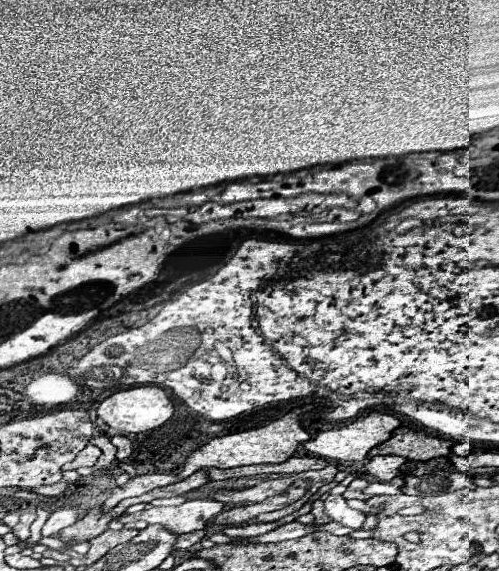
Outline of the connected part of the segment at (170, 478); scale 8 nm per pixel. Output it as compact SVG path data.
M135 475L123 487L115 487L111 491L111 497L101 505L101 509L111 511L121 499L137 497L137 495L149 493L155 487L163 487L163 485L169 485L169 483L175 483L175 481L177 481L175 475Z

